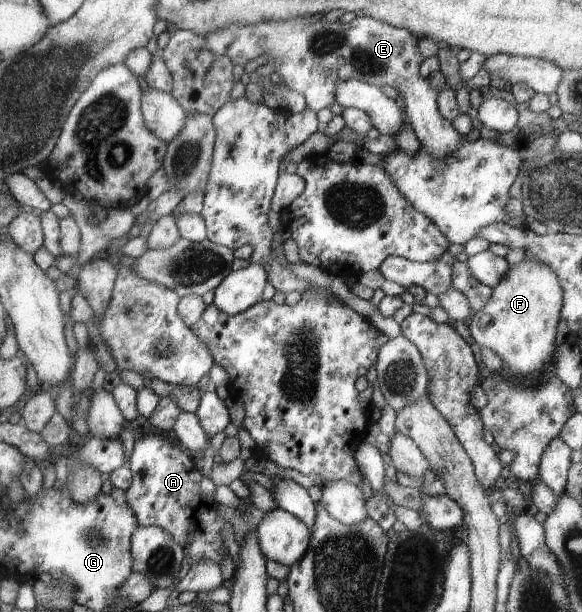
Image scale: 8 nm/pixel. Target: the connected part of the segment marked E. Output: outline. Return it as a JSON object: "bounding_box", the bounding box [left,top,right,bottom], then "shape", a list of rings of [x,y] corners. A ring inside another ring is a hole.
{"bounding_box":[206,16,467,158],"shape":[[[308,16],[295,17],[286,21],[261,21],[252,25],[231,25],[224,29],[209,33],[206,38],[206,47],[215,54],[225,55],[230,61],[245,66],[250,60],[267,54],[268,61],[275,60],[275,71],[284,80],[284,84],[292,90],[301,92],[306,98],[306,106],[316,113],[322,108],[330,107],[335,103],[335,93],[339,82],[347,79],[359,79],[360,81],[377,85],[393,86],[401,92],[401,100],[405,104],[404,110],[406,118],[410,122],[410,127],[418,136],[419,142],[437,158],[445,158],[467,139],[452,126],[452,121],[445,120],[438,111],[438,91],[436,91],[429,81],[425,80],[419,73],[422,63],[422,56],[419,53],[419,39],[413,33],[405,29],[398,29],[394,26],[376,21],[371,17],[355,17],[349,23],[333,23],[324,19],[308,20]]]}

